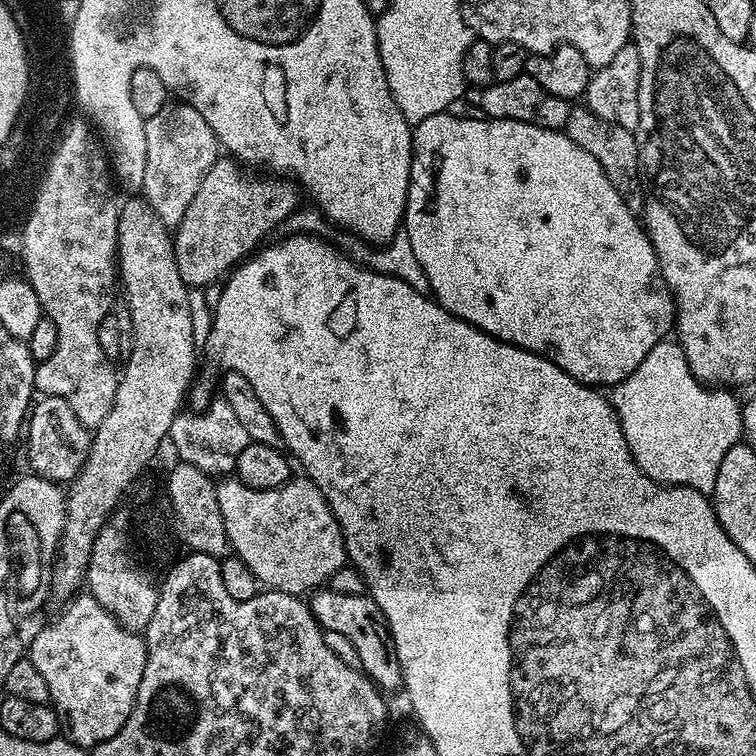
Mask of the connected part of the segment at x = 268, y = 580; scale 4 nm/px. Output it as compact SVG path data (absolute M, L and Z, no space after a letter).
M224 478L216 484L218 510L226 522L226 534L231 551L250 570L265 589L273 592L308 594L327 585L332 575L346 564L342 530L326 502L326 498L307 478L289 479L287 484L270 490L254 490L235 478Z

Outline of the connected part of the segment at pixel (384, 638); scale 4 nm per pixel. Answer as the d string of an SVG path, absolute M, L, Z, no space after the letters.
M324 586L311 593L307 605L325 632L342 634L342 638L347 638L350 646L354 646L356 664L381 692L399 693L403 689L402 666L398 666L398 654L394 650L386 618L382 610L378 610L378 602L374 602L367 594L336 593L329 586Z

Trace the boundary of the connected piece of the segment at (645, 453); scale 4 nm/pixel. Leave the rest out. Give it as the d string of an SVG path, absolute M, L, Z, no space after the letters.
M665 338L658 342L658 346L654 346L654 350L650 350L650 354L646 354L646 358L642 358L642 362L638 362L638 370L634 370L634 374L611 385L610 399L613 410L618 414L626 446L646 478L670 488L689 488L711 494L714 482L718 482L718 466L722 466L726 450L741 443L744 435L742 404L736 401L732 392L735 391L717 390L700 383L690 370L679 342Z

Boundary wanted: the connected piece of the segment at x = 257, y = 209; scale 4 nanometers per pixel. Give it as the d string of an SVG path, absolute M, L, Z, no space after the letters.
M217 158L214 166L206 170L202 178L202 186L198 186L198 194L194 194L194 202L186 206L186 214L182 214L182 222L175 229L174 243L178 274L182 274L182 282L189 289L207 289L216 279L227 277L237 264L249 254L255 253L262 242L267 241L272 231L279 229L288 215L301 207L302 192L291 179L251 176L247 167L241 166L232 158Z

